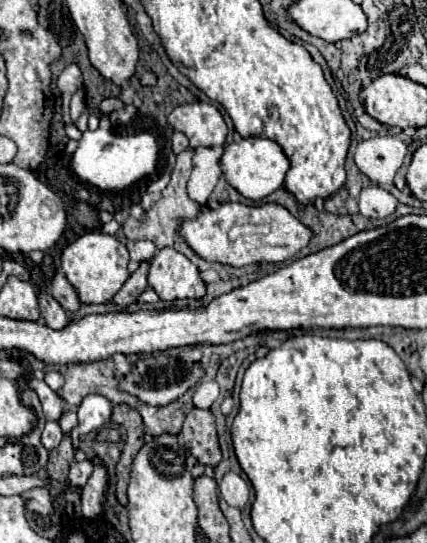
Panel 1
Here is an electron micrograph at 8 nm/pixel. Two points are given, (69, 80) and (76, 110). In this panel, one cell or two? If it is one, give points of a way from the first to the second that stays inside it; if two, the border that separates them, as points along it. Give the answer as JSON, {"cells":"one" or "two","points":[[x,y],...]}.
{"cells":"two","points":[[73,124],[72,117],[70,115],[70,101],[72,101],[74,93],[80,87],[83,86]]}

